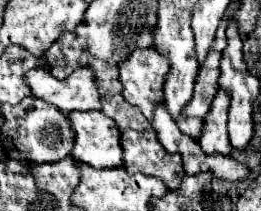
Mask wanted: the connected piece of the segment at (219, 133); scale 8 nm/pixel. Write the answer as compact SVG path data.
M218 91L212 109L206 115L206 125L204 125L204 135L200 135L198 143L204 153L208 155L230 155L232 145L228 139L228 129L226 129L226 111L230 107L230 97L226 91Z

